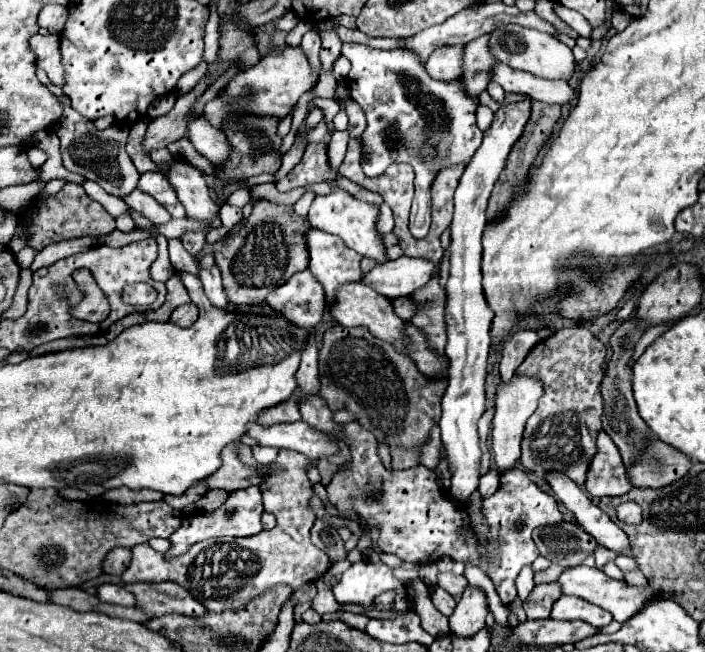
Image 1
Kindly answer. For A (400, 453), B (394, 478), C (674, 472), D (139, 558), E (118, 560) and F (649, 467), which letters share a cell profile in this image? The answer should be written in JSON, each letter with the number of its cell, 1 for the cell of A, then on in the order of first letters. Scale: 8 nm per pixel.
{"A":1,"B":2,"C":3,"D":4,"E":5,"F":3}

